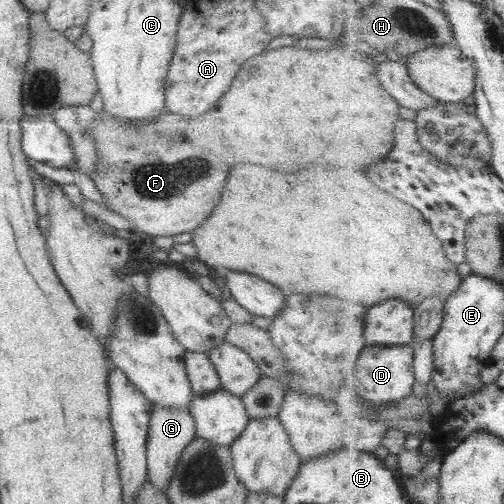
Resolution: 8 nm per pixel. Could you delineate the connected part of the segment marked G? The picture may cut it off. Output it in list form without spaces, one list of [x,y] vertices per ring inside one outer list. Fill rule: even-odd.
[[[152,404],[146,436],[146,473],[149,482],[153,482],[153,488],[165,491],[173,468],[177,464],[177,456],[181,456],[181,452],[194,436],[193,417],[189,414],[188,408],[163,408]]]

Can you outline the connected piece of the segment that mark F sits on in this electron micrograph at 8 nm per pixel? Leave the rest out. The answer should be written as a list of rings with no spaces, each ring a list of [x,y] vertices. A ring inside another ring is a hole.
[[[285,46],[285,48],[277,48],[275,50],[264,50],[260,54],[247,59],[240,70],[237,72],[237,78],[233,78],[229,90],[221,96],[221,100],[217,102],[209,112],[205,112],[205,116],[197,116],[197,118],[187,118],[187,116],[175,116],[163,111],[157,118],[153,118],[147,124],[119,124],[119,120],[115,116],[103,113],[96,114],[93,120],[93,126],[87,130],[91,135],[93,143],[95,143],[95,155],[97,155],[97,162],[95,162],[95,170],[89,175],[95,187],[104,199],[104,206],[108,210],[116,212],[129,222],[131,228],[135,231],[148,234],[149,236],[175,236],[189,232],[197,228],[209,214],[211,210],[217,206],[221,188],[225,186],[227,180],[227,172],[233,164],[237,162],[247,162],[247,164],[261,164],[261,166],[277,166],[283,170],[301,170],[301,168],[309,168],[313,166],[325,166],[325,164],[333,164],[333,166],[347,166],[347,168],[357,168],[361,172],[365,172],[369,166],[385,160],[396,144],[396,126],[397,122],[401,120],[399,112],[401,112],[400,105],[393,95],[389,94],[380,82],[378,77],[378,68],[375,60],[367,58],[364,54],[361,55],[359,50],[327,50],[326,47],[322,50],[303,50],[303,48],[295,48],[294,46]],[[185,160],[199,160],[199,172],[195,172],[195,168],[191,168],[191,162],[187,162],[189,166],[183,166]]]

